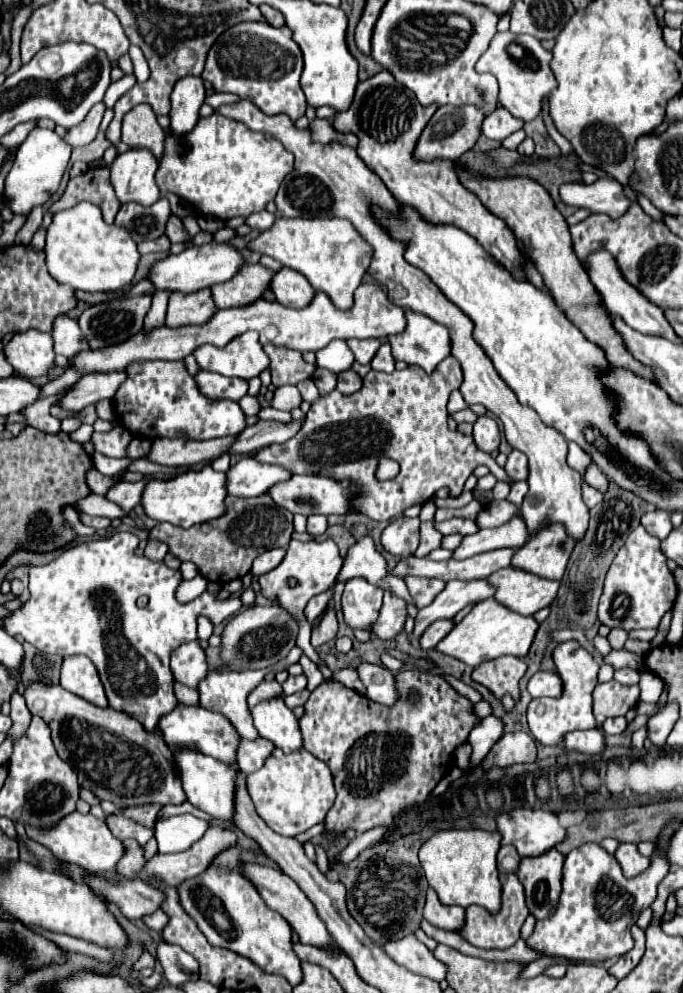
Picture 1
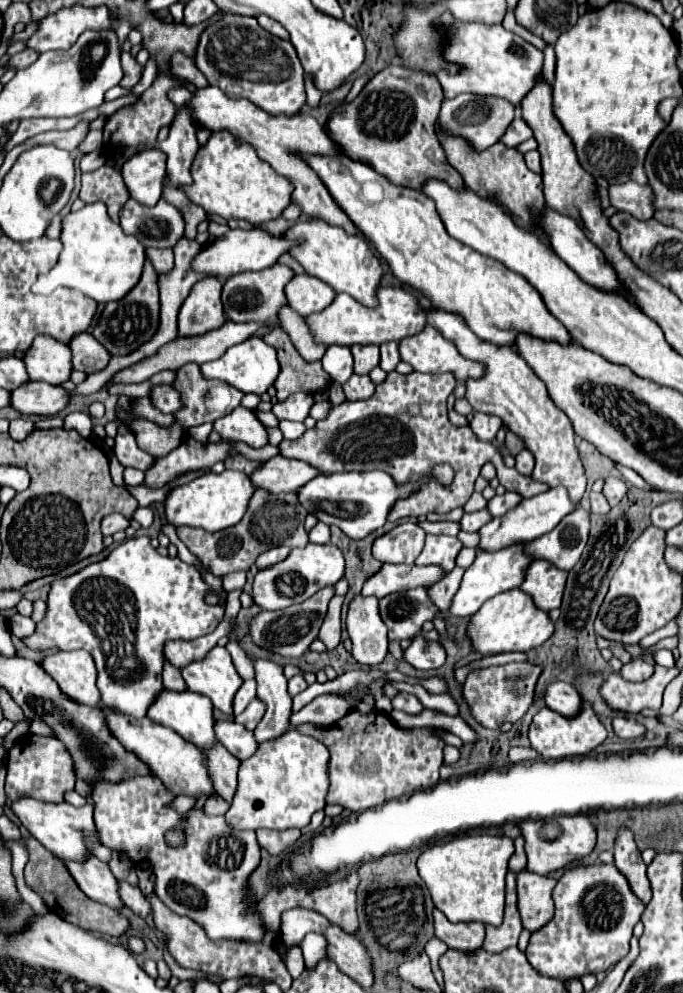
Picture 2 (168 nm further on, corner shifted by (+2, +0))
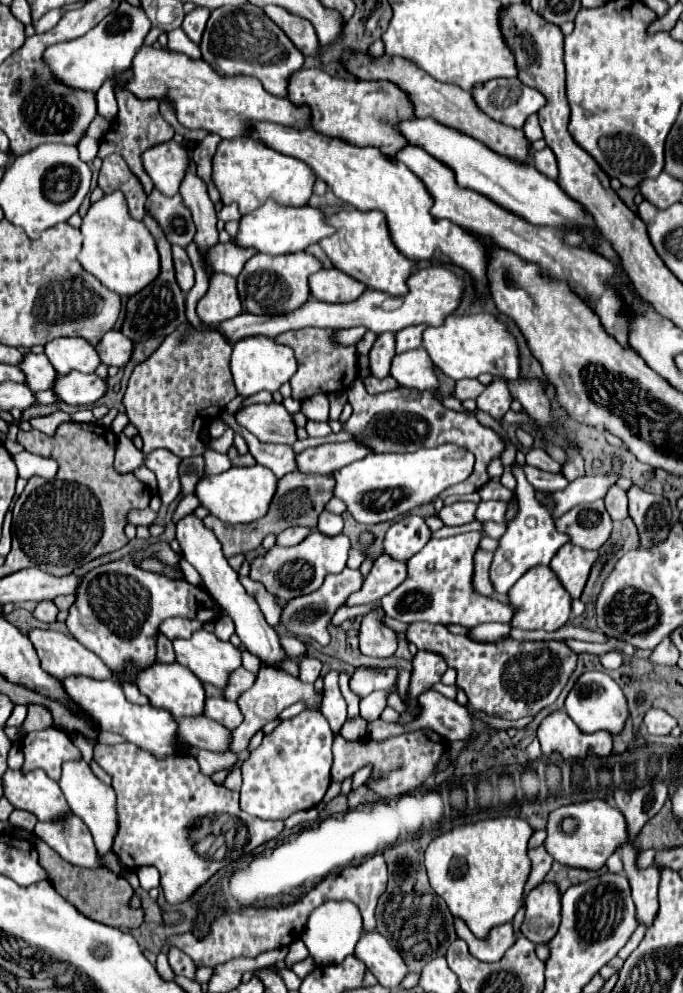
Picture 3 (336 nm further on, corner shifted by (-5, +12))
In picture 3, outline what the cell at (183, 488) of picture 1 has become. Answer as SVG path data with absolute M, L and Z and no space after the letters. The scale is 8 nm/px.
M262 465L254 467L230 467L228 471L220 475L210 475L202 479L196 485L196 495L200 497L202 505L210 509L212 515L216 515L220 521L238 525L238 523L254 523L256 519L262 519L268 513L270 501L276 493L278 479L274 473Z

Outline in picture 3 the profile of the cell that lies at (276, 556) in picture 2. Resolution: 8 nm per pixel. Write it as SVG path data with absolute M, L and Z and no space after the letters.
M290 527L290 529L286 529L286 531L282 531L282 533L278 535L278 545L284 545L284 547L296 545L296 543L300 543L302 539L306 539L310 533L312 533L310 527Z

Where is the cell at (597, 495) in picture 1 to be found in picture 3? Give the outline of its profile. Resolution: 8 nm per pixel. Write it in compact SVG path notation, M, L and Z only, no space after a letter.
M614 485L614 489L608 491L604 501L606 501L606 509L614 521L622 521L624 517L628 517L628 497L626 497L624 489Z

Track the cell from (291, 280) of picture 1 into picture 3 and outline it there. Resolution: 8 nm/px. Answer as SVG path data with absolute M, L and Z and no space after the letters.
M322 269L310 277L312 297L328 303L348 303L360 297L368 287L340 269Z

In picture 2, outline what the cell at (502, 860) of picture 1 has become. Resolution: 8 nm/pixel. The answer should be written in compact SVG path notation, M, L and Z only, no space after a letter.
M517 837L513 843L515 843L515 853L513 853L511 859L509 859L509 871L519 873L519 871L525 869L525 865L527 865L527 857L525 857L525 849L523 849L523 839Z

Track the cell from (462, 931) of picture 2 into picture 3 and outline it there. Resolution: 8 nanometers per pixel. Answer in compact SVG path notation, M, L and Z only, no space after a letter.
M456 919L456 933L460 939L464 939L470 947L470 953L480 959L480 961L488 961L488 963L494 963L494 961L500 961L504 957L504 953L516 943L518 935L512 927L512 923L508 925L500 925L496 929L492 929L492 937L488 937L488 941L480 941L466 925L464 921Z

